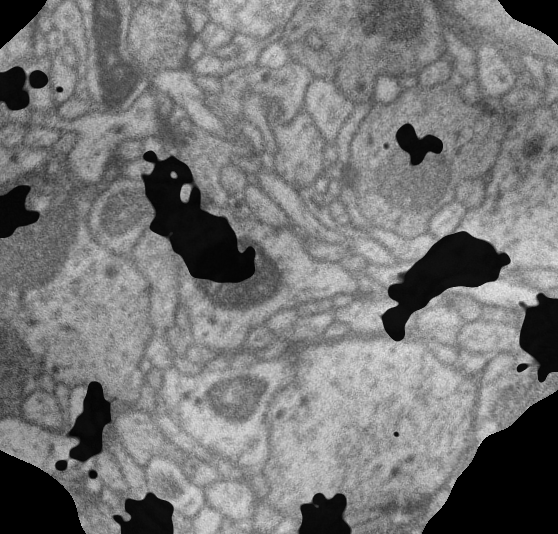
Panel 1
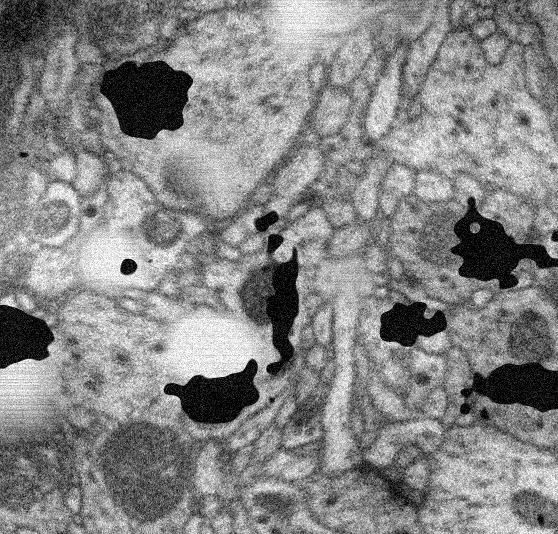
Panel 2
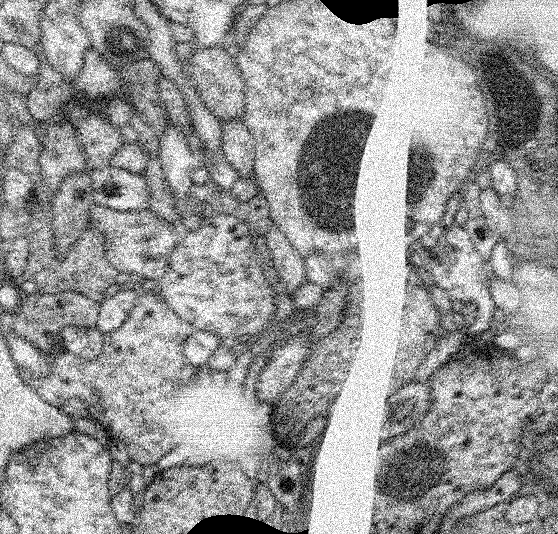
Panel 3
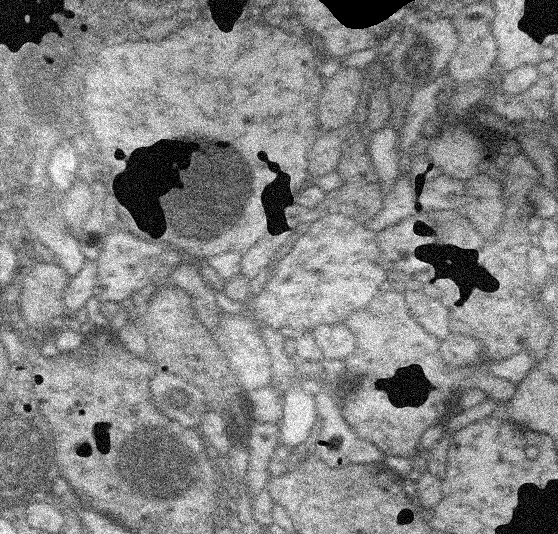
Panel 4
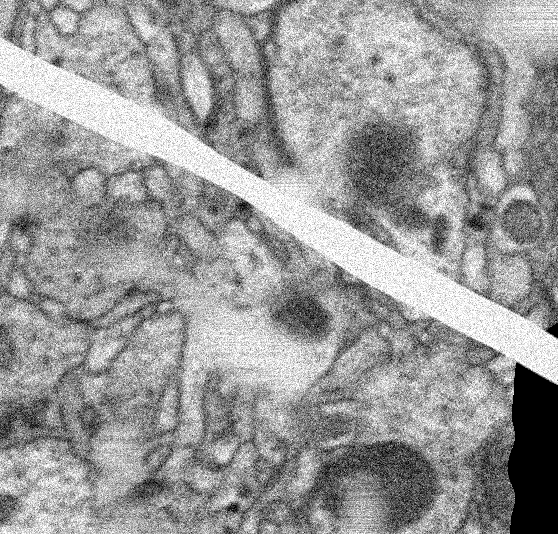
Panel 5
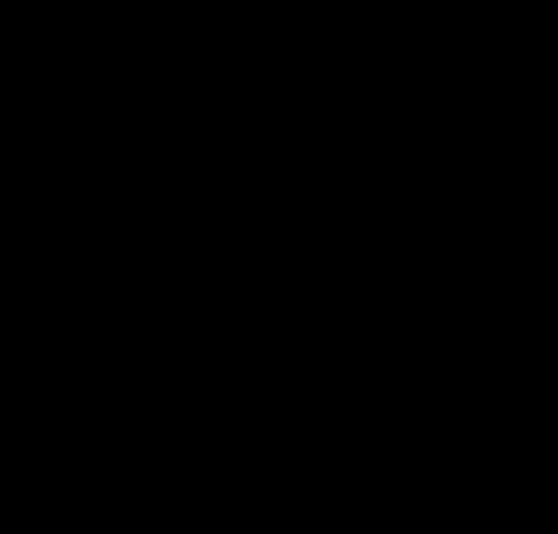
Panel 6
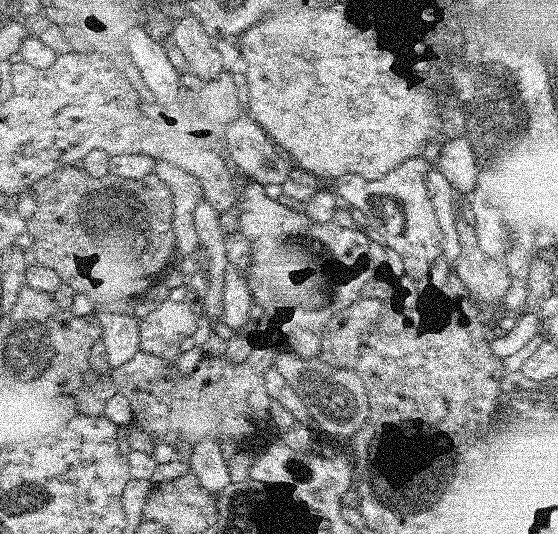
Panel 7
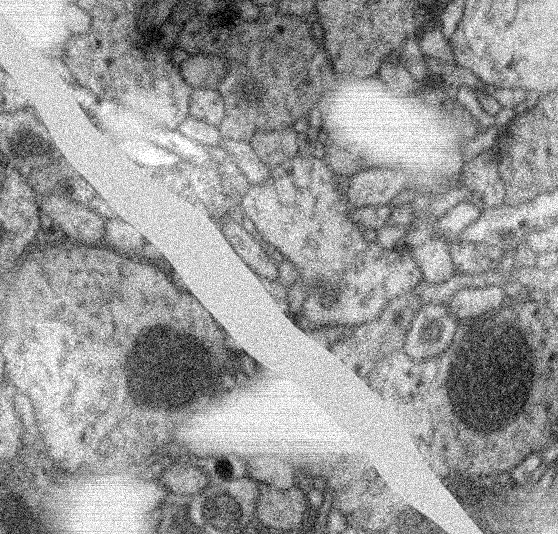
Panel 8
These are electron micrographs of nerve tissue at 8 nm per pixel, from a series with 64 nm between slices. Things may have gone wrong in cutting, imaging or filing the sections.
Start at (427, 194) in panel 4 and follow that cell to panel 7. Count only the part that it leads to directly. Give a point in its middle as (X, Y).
(127, 166)

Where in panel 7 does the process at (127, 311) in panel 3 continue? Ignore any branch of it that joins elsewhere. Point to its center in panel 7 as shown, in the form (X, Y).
(122, 335)

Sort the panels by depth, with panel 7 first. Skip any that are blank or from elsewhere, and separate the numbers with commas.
7, 1, 2, 5, 8, 4, 3

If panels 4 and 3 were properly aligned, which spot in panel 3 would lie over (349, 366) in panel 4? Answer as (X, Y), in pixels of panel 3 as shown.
(182, 370)

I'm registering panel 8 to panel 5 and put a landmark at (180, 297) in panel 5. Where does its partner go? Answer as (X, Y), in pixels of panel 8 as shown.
(312, 164)

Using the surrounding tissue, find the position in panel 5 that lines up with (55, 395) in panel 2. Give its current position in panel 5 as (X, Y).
(482, 429)

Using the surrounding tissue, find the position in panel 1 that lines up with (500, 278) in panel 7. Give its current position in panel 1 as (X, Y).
(136, 453)

